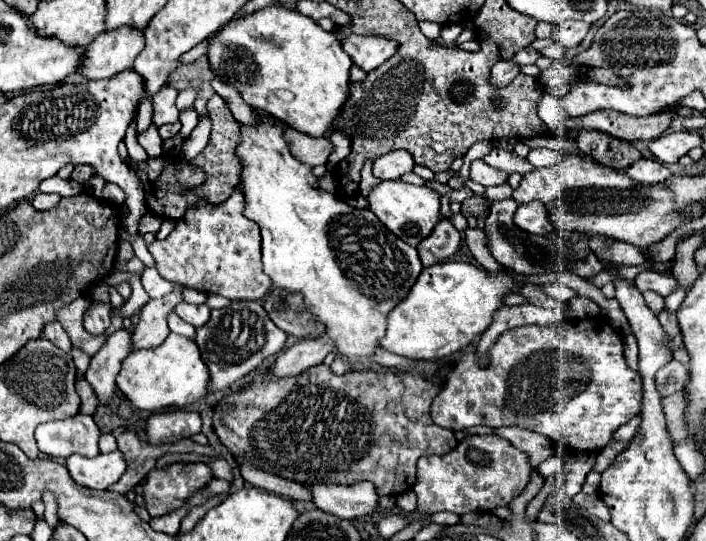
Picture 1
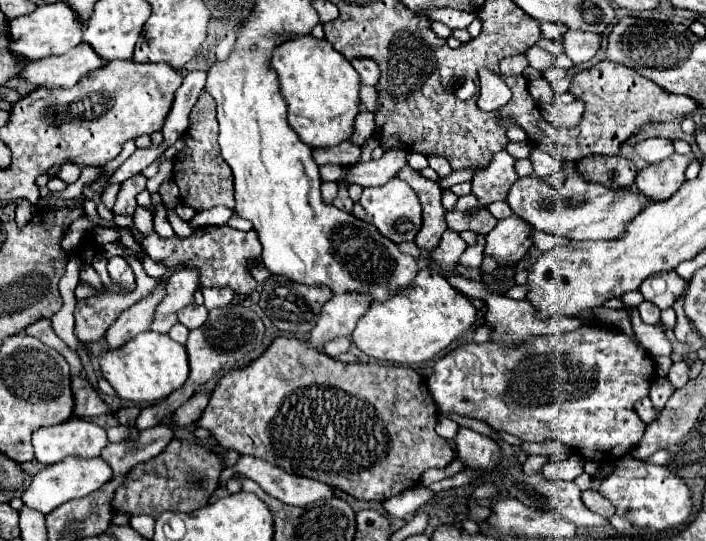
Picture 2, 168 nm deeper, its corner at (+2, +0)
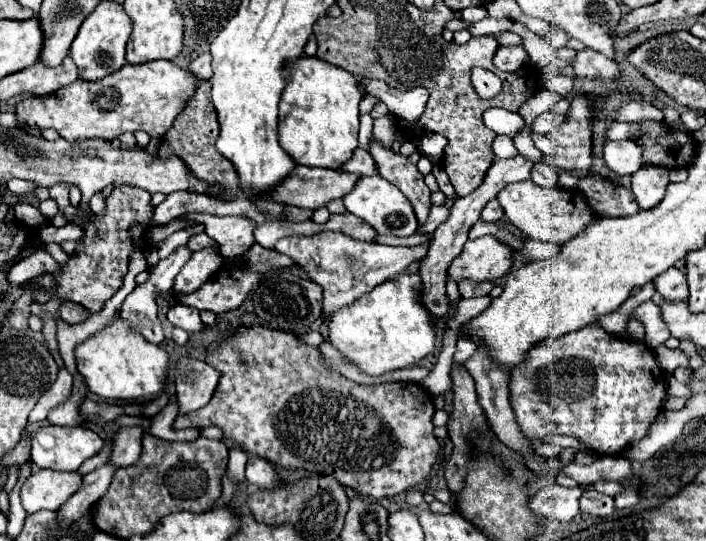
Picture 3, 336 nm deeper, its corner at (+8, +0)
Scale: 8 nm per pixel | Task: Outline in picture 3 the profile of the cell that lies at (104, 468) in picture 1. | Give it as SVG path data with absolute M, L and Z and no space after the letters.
M32 472L22 486L22 506L28 514L38 510L58 510L78 490L80 482L82 476L78 472Z

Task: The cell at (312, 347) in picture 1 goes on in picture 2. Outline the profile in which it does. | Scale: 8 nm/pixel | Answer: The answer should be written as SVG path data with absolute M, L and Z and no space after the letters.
M356 292L348 296L332 296L324 304L318 324L310 332L308 346L322 352L326 342L340 336L352 336L356 322L364 316L368 306L368 300L364 300L364 296L356 296Z

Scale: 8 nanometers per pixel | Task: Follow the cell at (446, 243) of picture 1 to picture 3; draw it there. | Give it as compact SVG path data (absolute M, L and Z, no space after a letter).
M370 138L368 152L378 164L378 172L382 178L390 180L398 186L406 198L412 202L416 218L420 224L426 222L430 212L430 190L424 184L424 176L418 172L416 164L412 164L406 156L396 154L392 148L386 148L382 142Z

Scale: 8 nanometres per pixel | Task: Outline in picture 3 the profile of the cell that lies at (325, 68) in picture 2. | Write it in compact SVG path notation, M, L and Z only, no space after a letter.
M302 56L298 62L286 68L286 80L288 84L280 100L280 124L278 124L280 146L298 164L340 170L344 162L350 160L350 156L358 148L358 102L362 96L358 92L356 78L338 66L326 64L324 60Z

